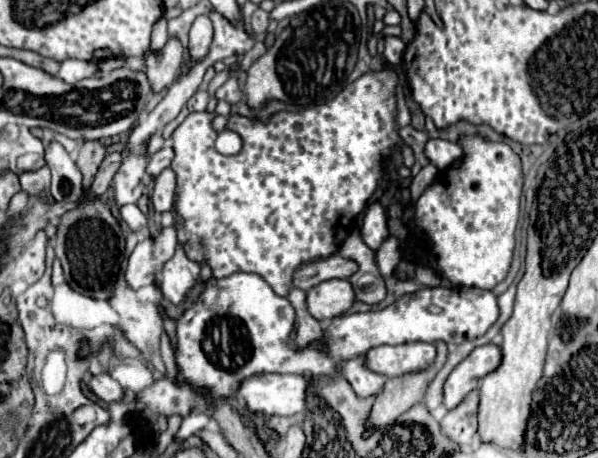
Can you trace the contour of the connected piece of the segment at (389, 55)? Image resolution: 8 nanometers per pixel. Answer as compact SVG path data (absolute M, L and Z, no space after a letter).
M385 37L385 53L383 53L385 63L401 63L403 51L405 43L399 37Z

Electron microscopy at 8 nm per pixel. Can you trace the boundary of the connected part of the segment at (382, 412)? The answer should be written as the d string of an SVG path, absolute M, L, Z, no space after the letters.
M435 343L439 355L435 363L423 371L423 375L405 375L403 379L389 379L383 387L383 391L377 395L371 413L365 421L365 431L363 437L373 435L377 429L385 425L393 425L397 417L401 417L405 411L409 411L415 403L423 401L425 389L435 379L437 371L445 365L447 361L447 345L445 343Z

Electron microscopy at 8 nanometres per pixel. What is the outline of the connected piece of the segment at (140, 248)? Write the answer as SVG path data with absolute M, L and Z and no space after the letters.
M163 227L159 231L159 237L145 239L135 247L135 251L129 257L127 269L125 269L125 281L131 289L139 289L143 285L151 285L161 271L163 263L175 253L177 245L177 229L175 227Z

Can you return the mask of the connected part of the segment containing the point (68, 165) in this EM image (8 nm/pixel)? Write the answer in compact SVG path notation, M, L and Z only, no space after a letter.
M51 141L45 151L47 167L51 169L51 197L55 201L69 201L75 203L83 195L83 175L77 165L71 161L67 151L57 143Z

